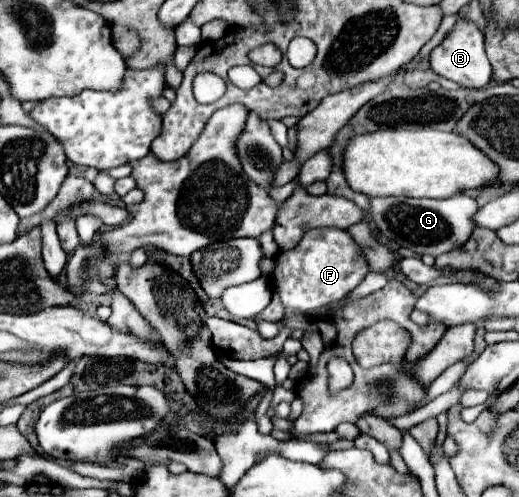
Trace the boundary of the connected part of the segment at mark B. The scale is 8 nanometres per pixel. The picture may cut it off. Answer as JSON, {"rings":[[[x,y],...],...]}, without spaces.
{"rings":[[[459,16],[453,32],[433,50],[431,54],[431,68],[443,78],[449,78],[465,88],[485,88],[493,78],[493,68],[485,54],[485,38],[483,32],[477,28],[475,22]]]}

